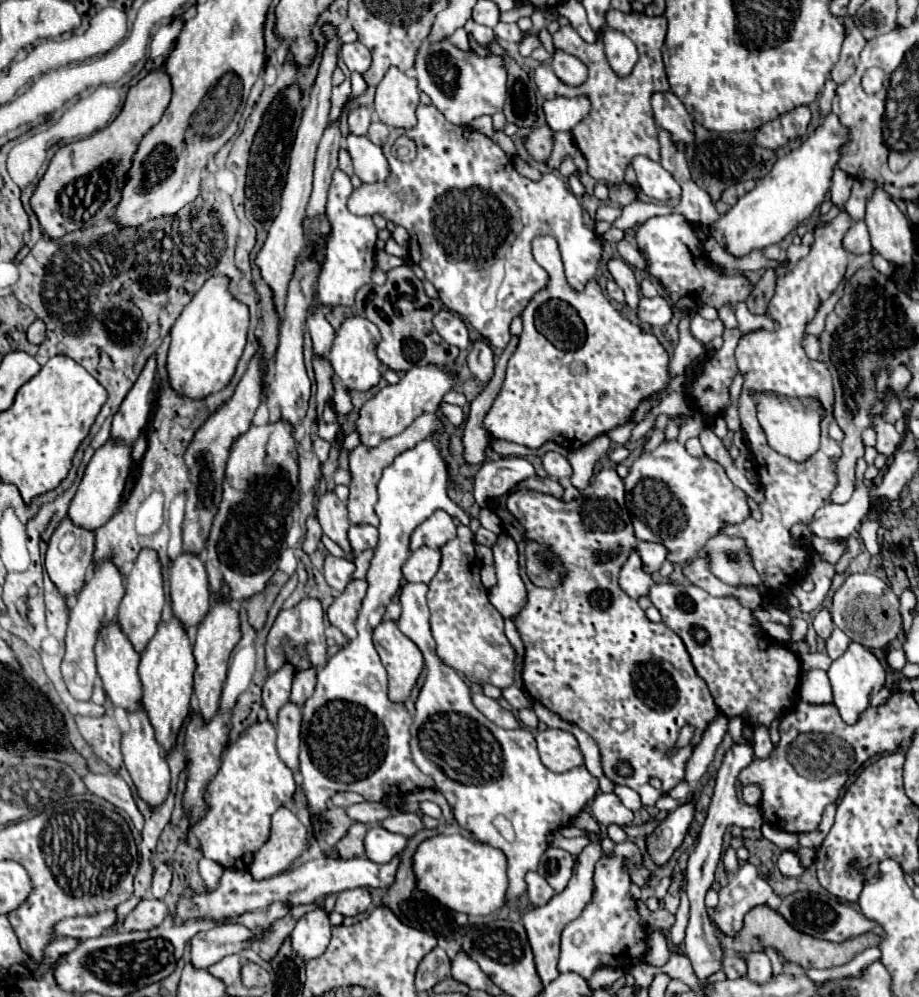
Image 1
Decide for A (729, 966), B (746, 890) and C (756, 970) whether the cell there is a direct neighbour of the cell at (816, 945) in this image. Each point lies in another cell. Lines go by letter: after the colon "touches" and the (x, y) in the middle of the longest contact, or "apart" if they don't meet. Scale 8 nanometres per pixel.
A: touches (732, 953)
B: touches (742, 922)
C: touches (752, 950)

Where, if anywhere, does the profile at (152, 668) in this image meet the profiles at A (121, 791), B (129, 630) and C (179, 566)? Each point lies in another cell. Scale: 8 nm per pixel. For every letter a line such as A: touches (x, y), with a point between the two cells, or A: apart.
A: apart
B: touches (152, 636)
C: touches (179, 622)

